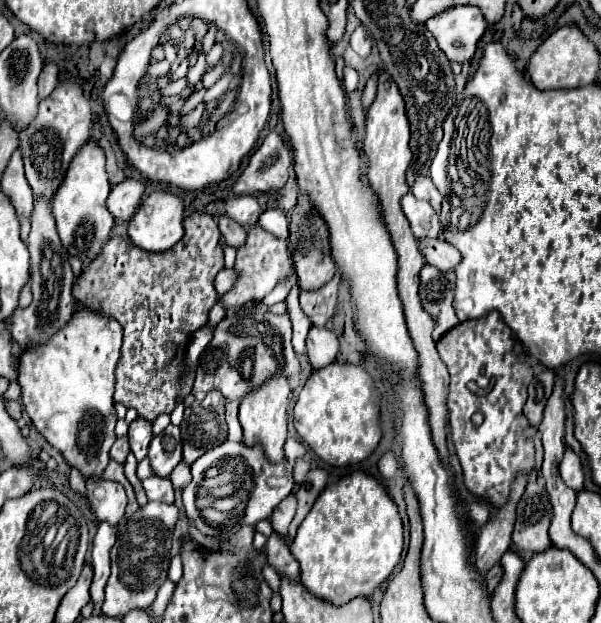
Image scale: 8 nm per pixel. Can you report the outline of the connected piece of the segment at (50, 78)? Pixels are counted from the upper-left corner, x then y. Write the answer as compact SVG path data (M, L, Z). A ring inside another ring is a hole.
M46 61L44 69L42 69L40 77L38 77L38 97L40 99L48 97L54 91L56 83L58 83L58 67L56 67L54 61Z

